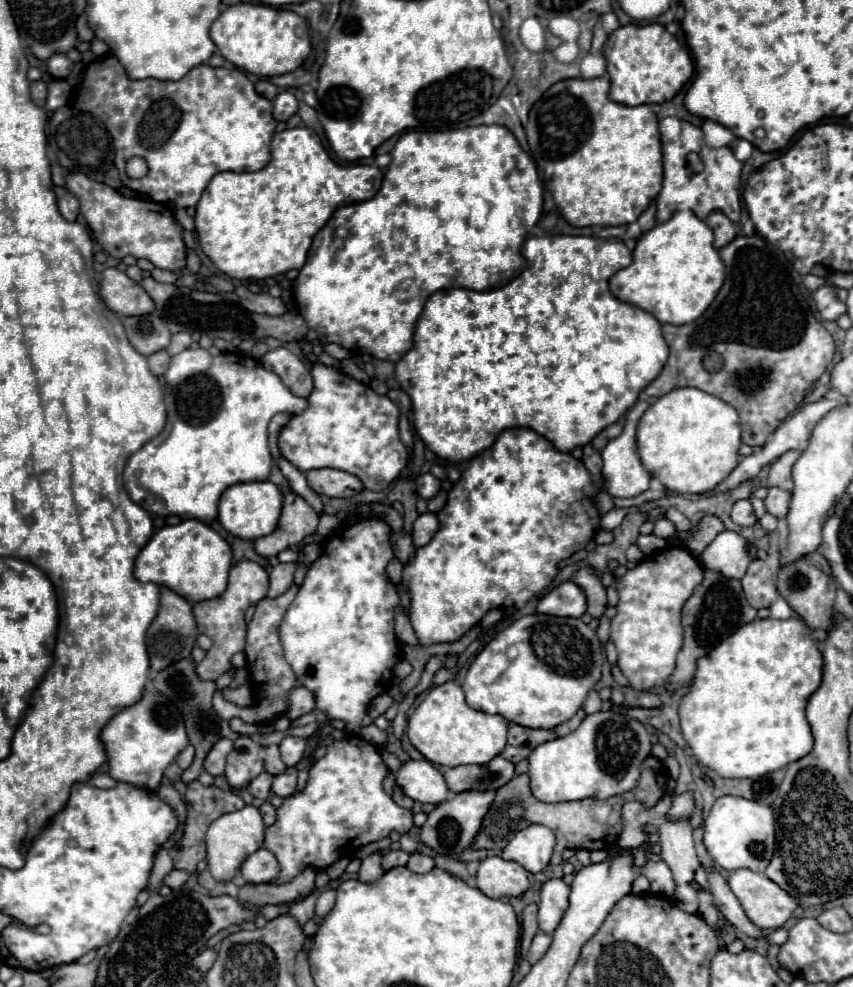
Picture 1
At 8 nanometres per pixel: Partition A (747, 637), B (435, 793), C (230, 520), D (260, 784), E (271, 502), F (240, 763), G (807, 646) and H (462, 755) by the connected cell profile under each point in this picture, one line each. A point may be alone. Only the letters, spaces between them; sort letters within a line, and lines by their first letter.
A G
B
C E
D
F
H

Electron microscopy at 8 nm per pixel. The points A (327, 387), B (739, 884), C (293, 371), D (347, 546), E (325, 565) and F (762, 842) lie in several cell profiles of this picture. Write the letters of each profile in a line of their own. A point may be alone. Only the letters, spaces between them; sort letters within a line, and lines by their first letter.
A
B
C
D E
F

